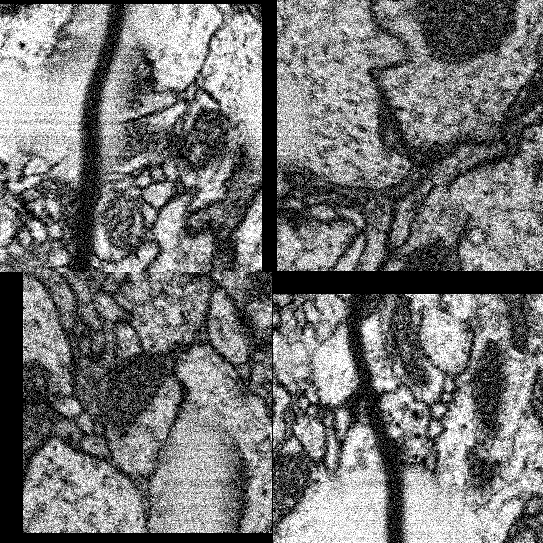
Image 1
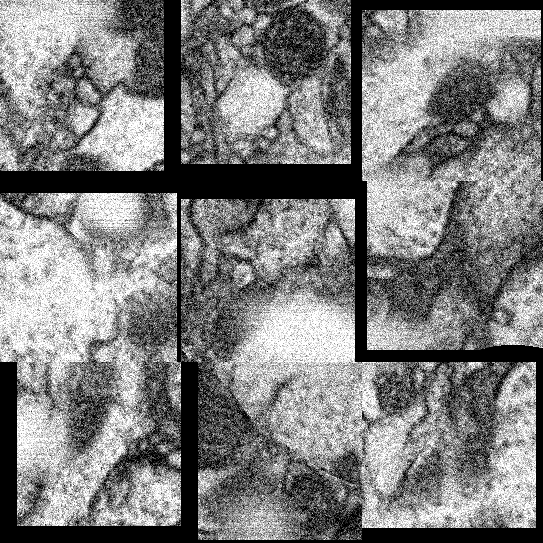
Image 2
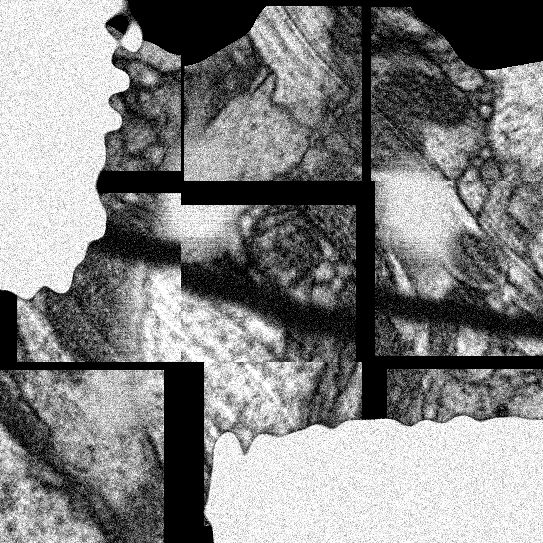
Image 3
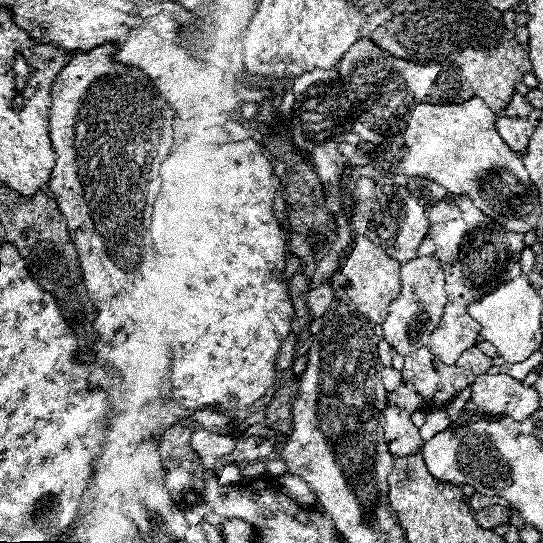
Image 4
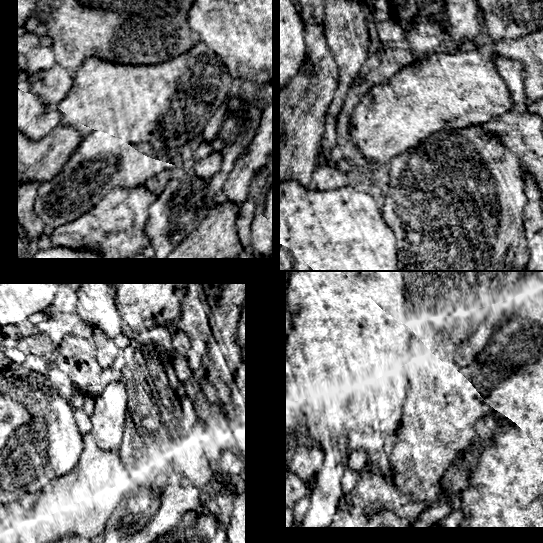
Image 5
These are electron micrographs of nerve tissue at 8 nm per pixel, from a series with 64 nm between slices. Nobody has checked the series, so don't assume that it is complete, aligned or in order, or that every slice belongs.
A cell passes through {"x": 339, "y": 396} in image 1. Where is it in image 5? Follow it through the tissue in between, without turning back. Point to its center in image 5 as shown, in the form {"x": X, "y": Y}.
{"x": 13, "y": 294}

